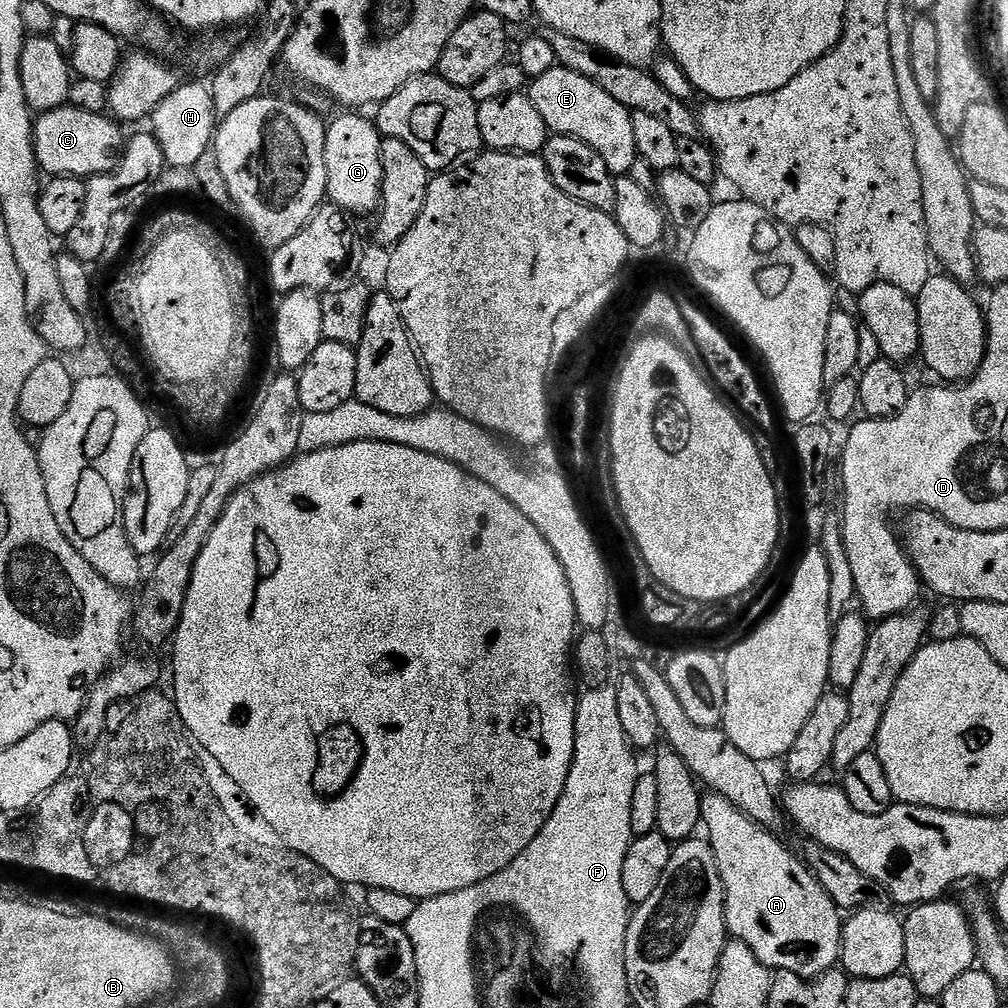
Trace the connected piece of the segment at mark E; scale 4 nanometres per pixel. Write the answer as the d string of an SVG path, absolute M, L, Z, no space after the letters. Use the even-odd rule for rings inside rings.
M559 66L546 70L546 74L535 77L527 85L526 94L534 102L534 110L542 114L549 133L558 136L578 138L586 142L606 162L613 176L626 176L631 173L634 162L638 159L634 142L634 122L632 112L618 98L610 98L602 86L574 74L574 70Z

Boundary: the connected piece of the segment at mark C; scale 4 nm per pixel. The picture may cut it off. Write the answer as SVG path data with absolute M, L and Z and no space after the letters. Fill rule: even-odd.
M71 106L41 112L35 117L32 144L36 148L36 163L41 173L53 176L87 178L112 172L120 165L126 147L126 135L111 115L90 114Z

